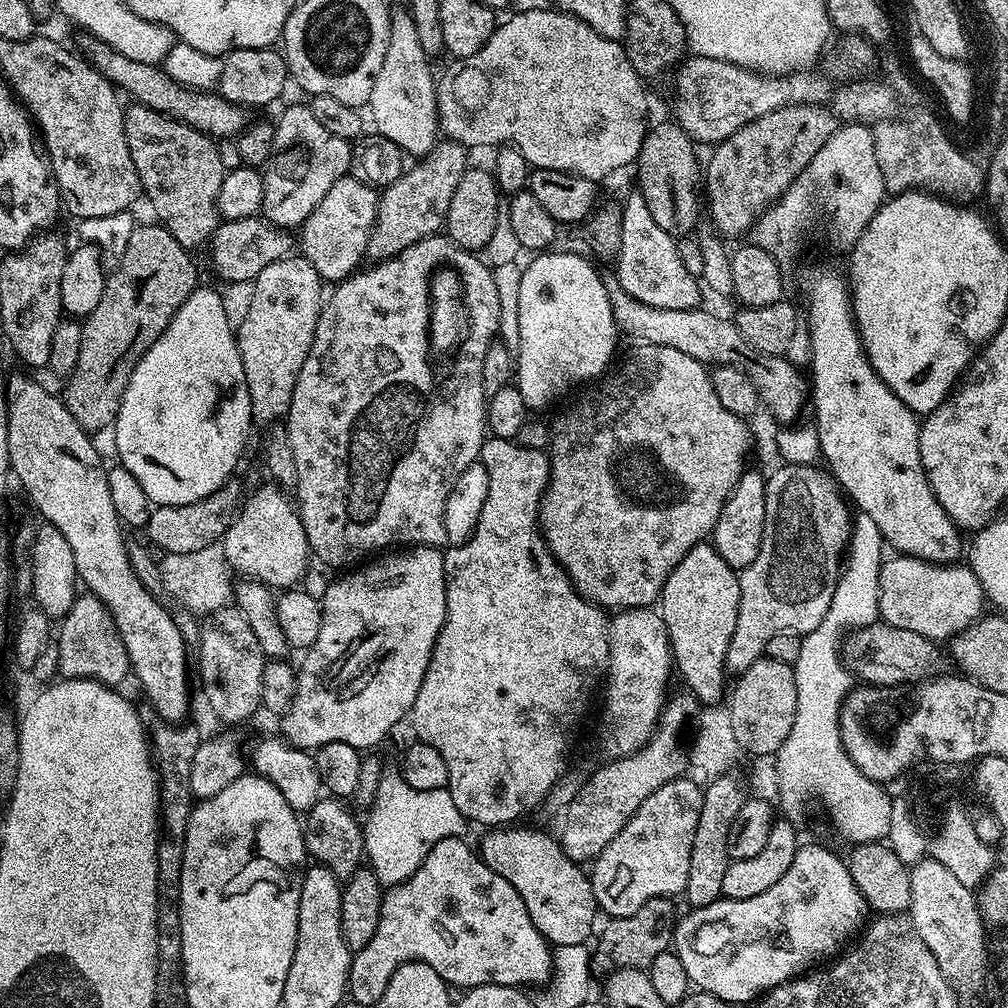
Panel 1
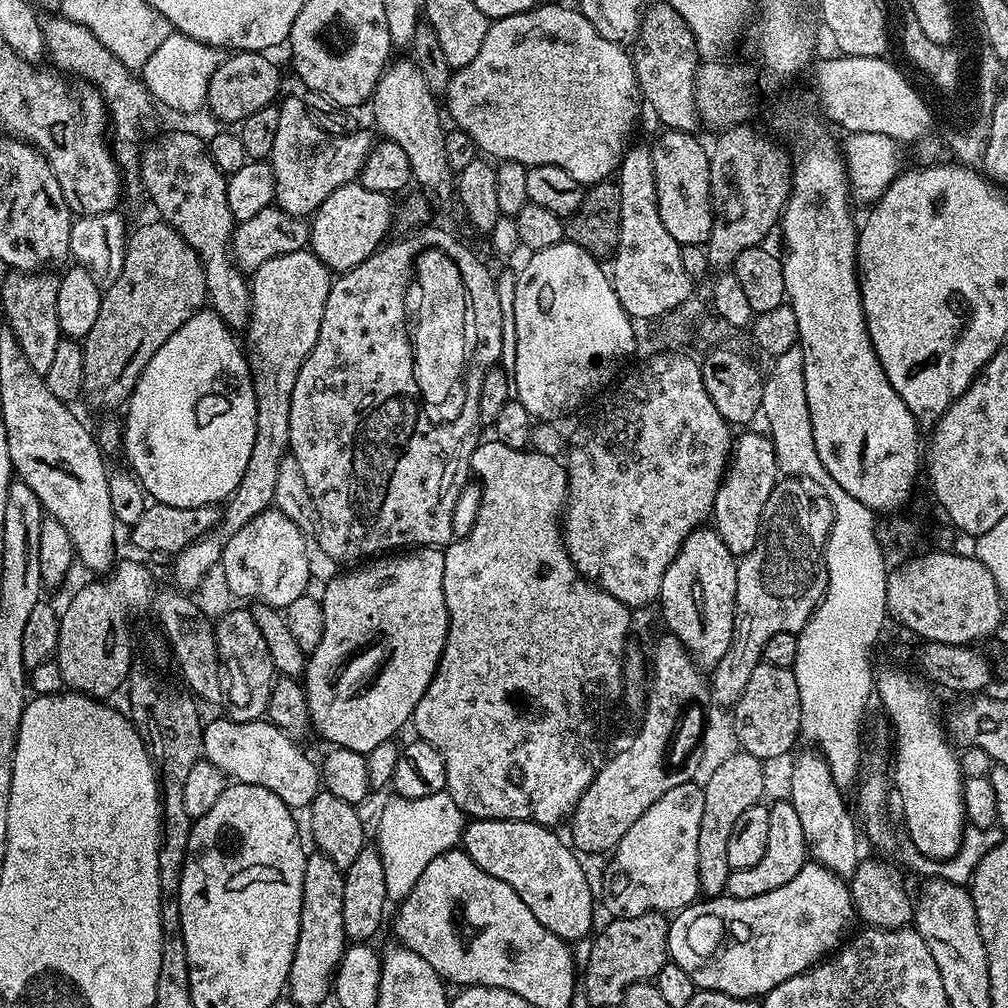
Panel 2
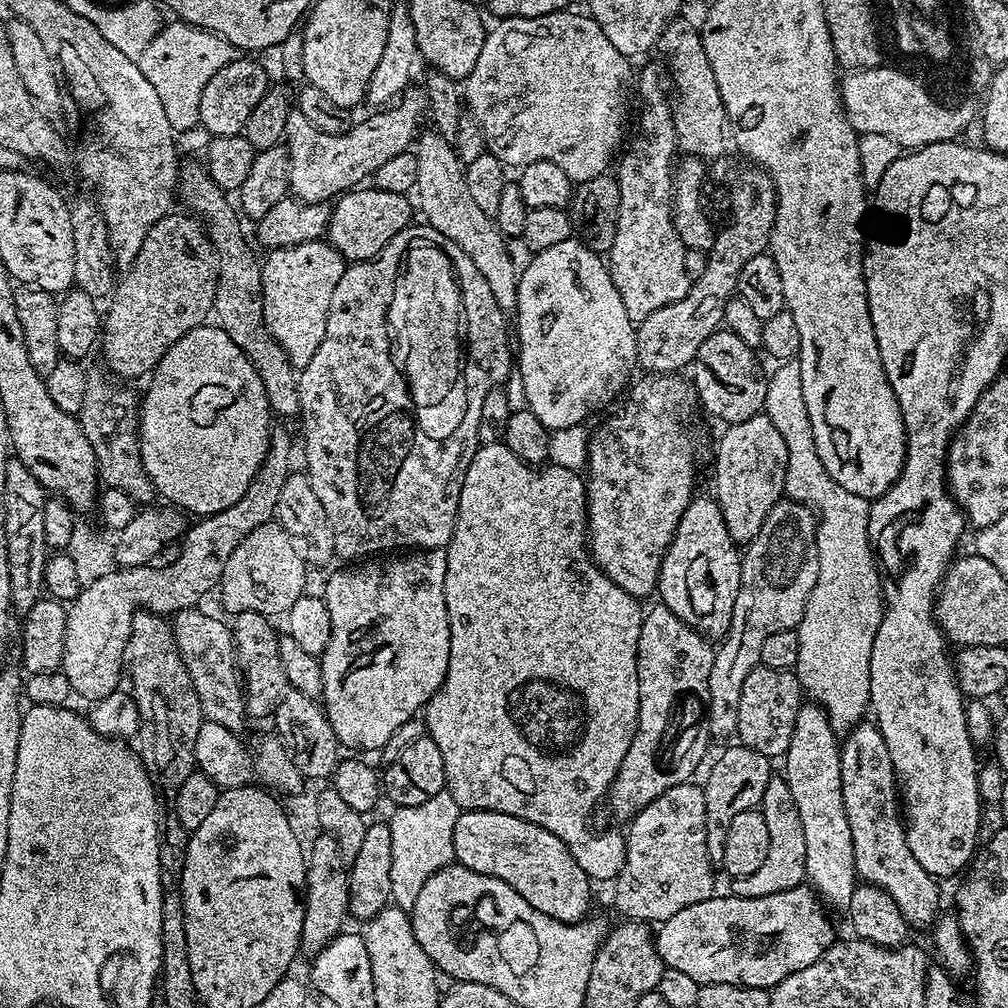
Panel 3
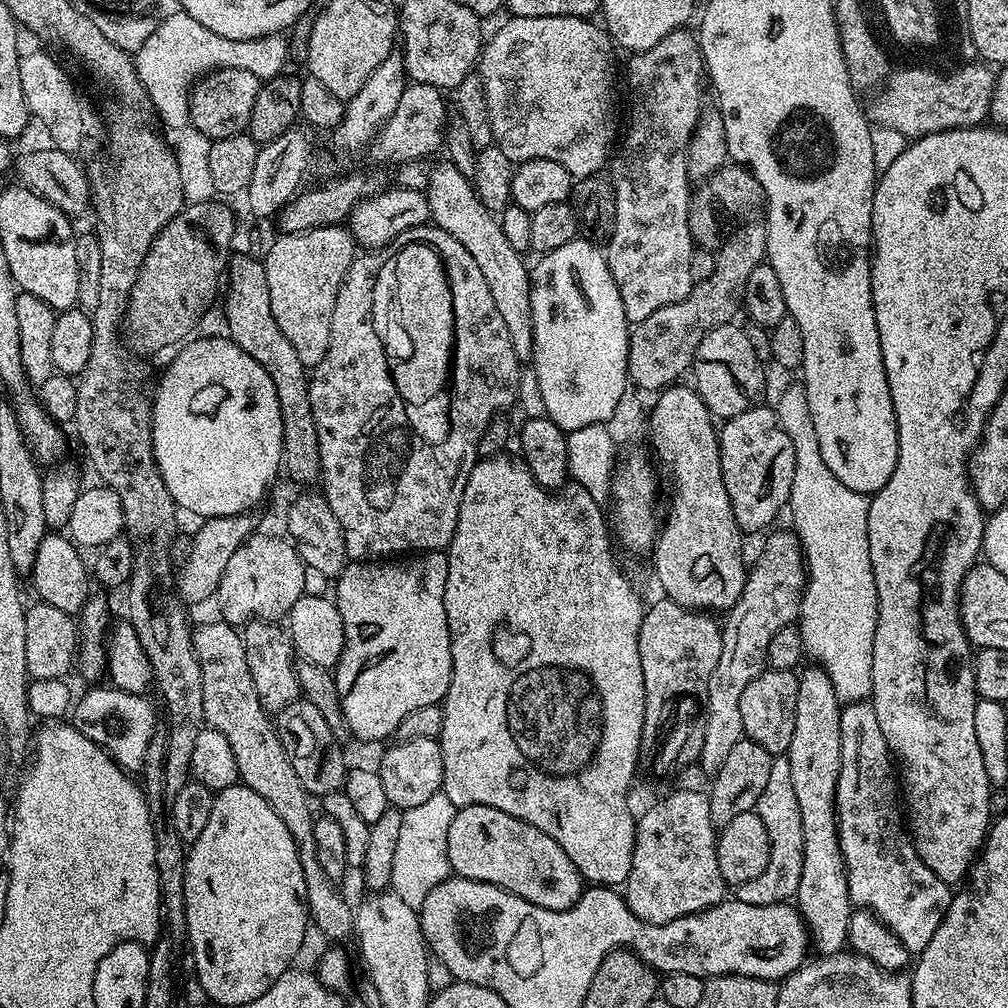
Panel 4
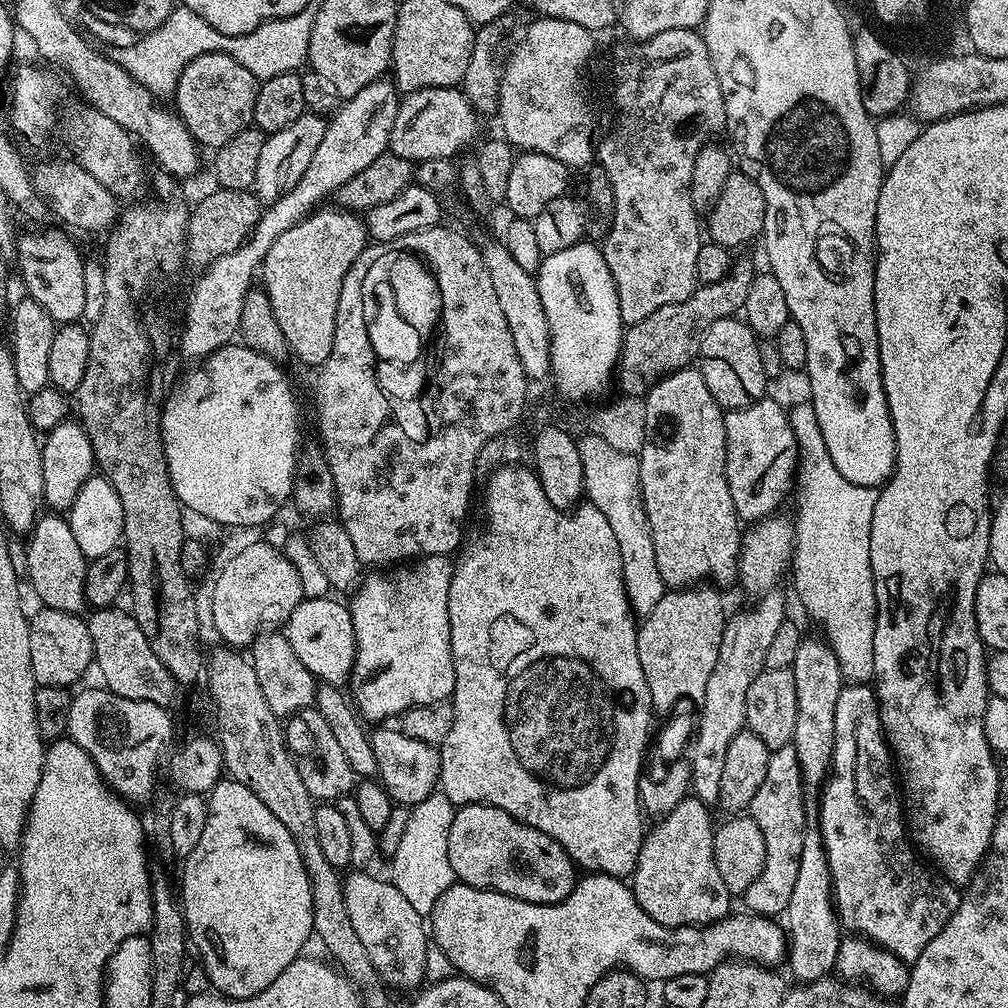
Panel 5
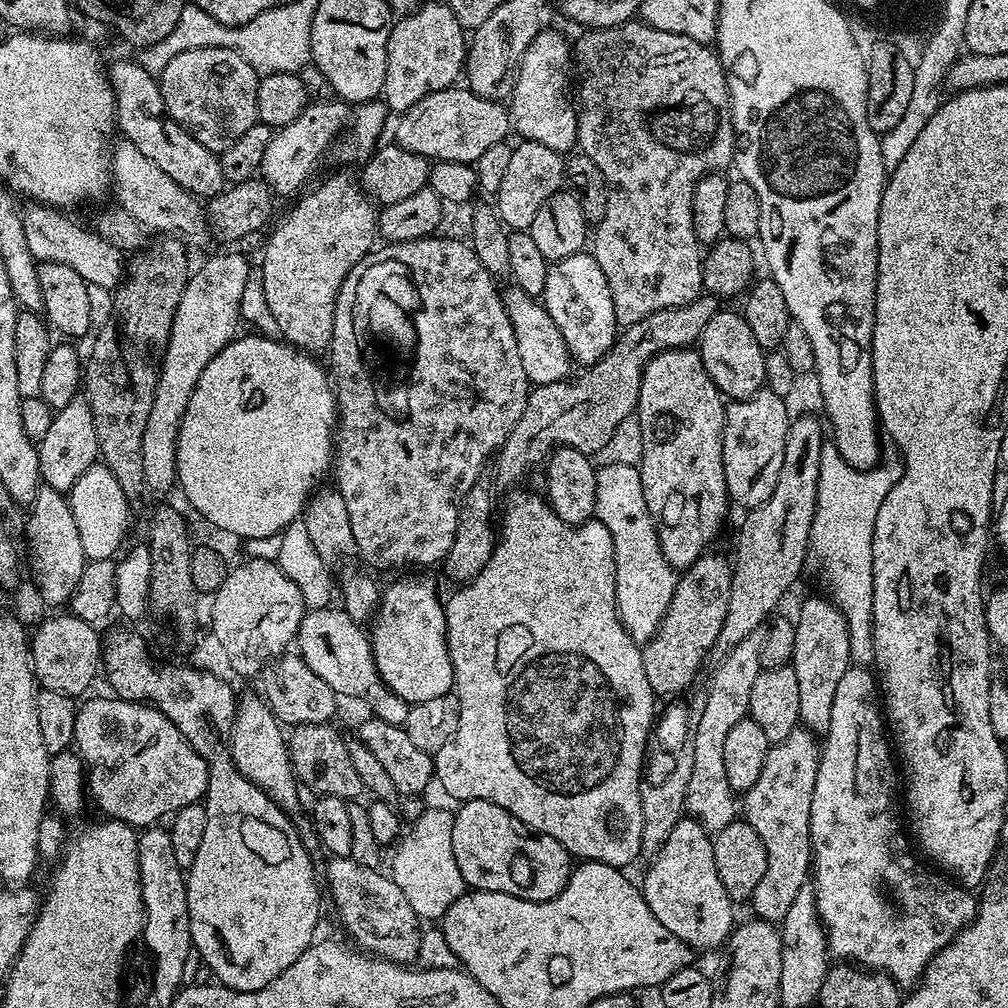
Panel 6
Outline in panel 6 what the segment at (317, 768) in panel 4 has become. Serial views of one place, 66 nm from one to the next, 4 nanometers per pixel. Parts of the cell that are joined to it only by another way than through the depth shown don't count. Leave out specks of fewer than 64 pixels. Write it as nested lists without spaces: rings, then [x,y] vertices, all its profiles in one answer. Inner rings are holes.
[[[331,723],[327,724],[297,724],[291,729],[288,741],[288,757],[292,760],[292,769],[296,771],[297,781],[305,789],[306,787],[316,796],[337,796],[349,802],[365,795],[365,788],[358,773],[354,770],[354,765],[350,762],[350,755],[347,753],[348,740],[340,737],[338,733],[332,729]]]

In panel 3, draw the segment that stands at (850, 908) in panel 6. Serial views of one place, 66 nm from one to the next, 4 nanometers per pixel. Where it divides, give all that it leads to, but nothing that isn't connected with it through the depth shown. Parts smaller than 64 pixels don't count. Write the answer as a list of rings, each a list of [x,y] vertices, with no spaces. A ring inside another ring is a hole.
[[[872,722],[857,724],[847,733],[846,739],[840,749],[842,798],[846,802],[846,814],[854,842],[857,877],[863,883],[873,884],[875,888],[890,894],[904,915],[904,920],[913,929],[927,929],[941,911],[940,888],[936,885],[939,883],[937,877],[922,870],[922,866],[918,866],[918,858],[910,854],[890,750],[886,750],[880,729]]]

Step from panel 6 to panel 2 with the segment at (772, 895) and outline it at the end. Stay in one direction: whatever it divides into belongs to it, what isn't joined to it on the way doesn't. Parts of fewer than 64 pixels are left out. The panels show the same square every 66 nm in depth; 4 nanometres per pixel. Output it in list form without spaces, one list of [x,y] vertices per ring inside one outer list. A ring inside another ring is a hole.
[[[791,799],[771,801],[768,804],[770,826],[766,829],[766,854],[762,854],[762,862],[758,866],[750,866],[746,870],[734,870],[728,876],[727,895],[745,900],[758,898],[758,894],[770,894],[770,890],[778,890],[778,886],[786,886],[794,874],[802,870],[809,859],[806,834],[802,834],[802,822],[794,810]]]

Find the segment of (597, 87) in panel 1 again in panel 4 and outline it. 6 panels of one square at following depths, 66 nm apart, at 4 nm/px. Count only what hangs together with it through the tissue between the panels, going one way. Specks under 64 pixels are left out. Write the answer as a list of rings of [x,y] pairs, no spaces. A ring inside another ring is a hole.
[[[512,16],[489,40],[487,37],[478,61],[478,75],[484,83],[492,139],[506,158],[513,162],[558,162],[572,178],[597,175],[603,169],[600,167],[609,163],[617,139],[616,120],[612,117],[614,44],[607,31],[599,23],[592,22],[582,16]]]

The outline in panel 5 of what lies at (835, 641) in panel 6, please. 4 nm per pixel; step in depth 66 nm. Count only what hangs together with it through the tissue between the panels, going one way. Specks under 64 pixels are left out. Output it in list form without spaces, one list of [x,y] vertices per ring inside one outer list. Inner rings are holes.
[[[803,637],[797,657],[791,666],[794,688],[797,691],[798,713],[795,723],[793,747],[798,754],[800,773],[805,789],[819,789],[827,781],[834,754],[834,715],[838,696],[844,685],[841,666],[831,647],[821,637]]]

